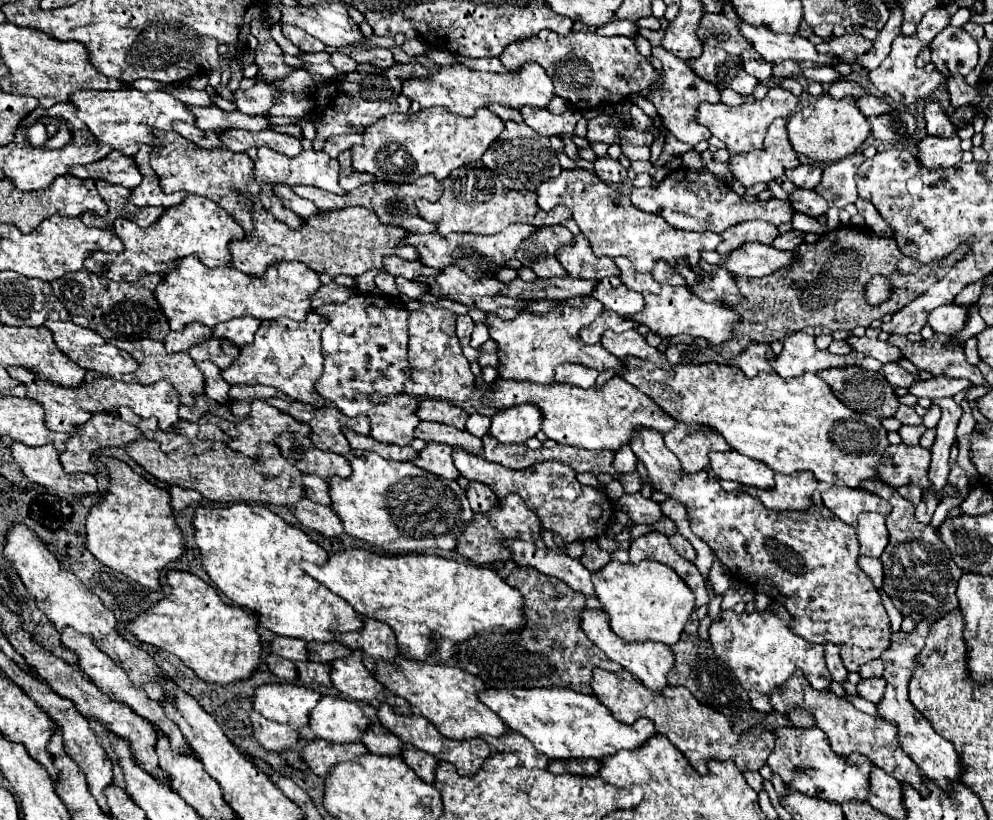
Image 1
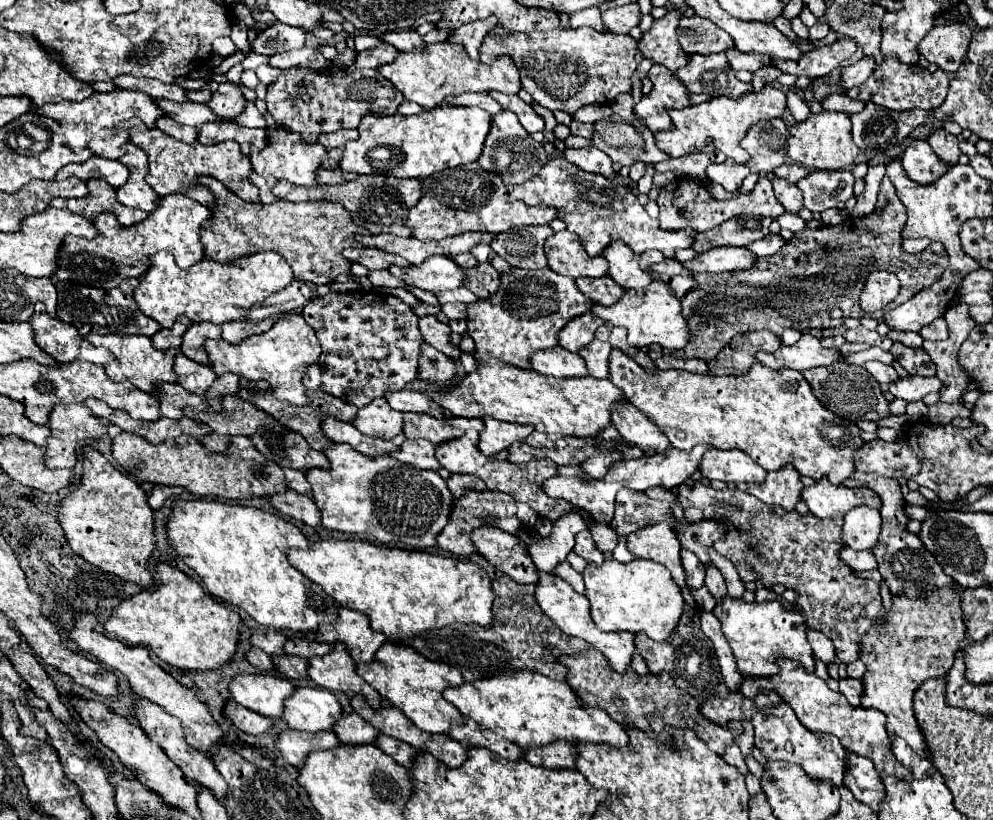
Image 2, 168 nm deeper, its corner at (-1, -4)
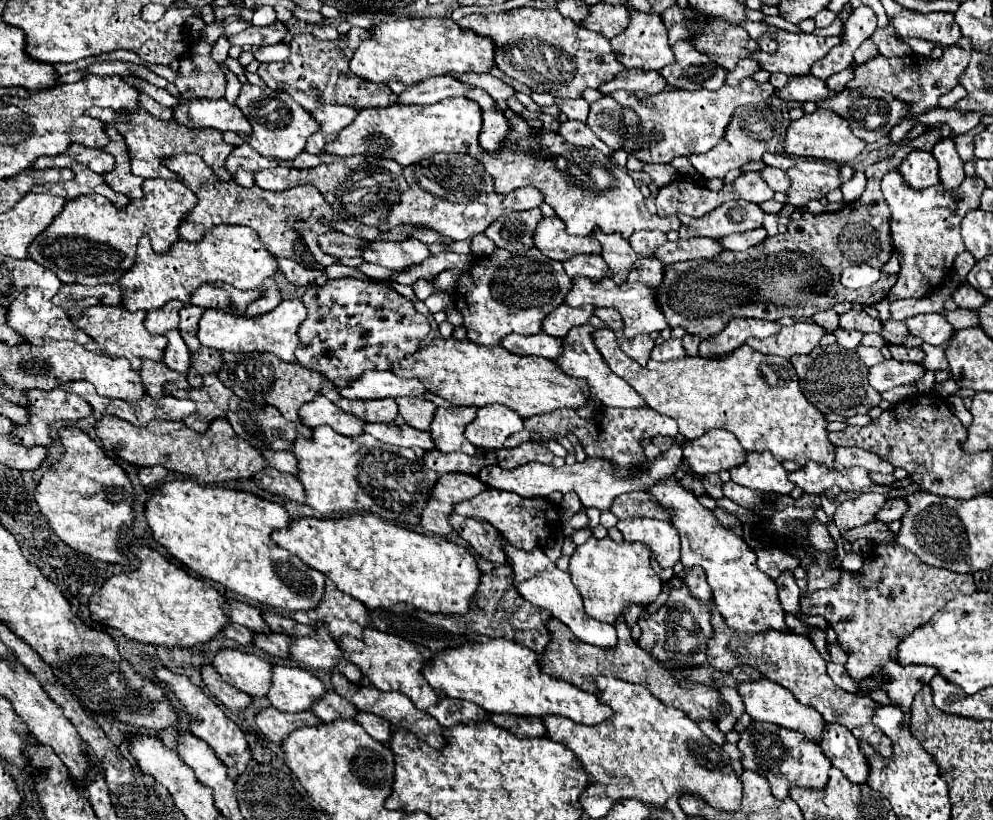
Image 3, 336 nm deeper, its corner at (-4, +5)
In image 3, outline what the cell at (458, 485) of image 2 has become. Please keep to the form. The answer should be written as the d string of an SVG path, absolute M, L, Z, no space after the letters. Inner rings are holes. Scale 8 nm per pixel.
M424 451L424 463L428 463L428 467L432 467L432 471L436 473L468 473L468 475L478 475L478 471L486 465L490 465L488 461L490 455L486 457L470 457L464 453L442 453L442 451Z

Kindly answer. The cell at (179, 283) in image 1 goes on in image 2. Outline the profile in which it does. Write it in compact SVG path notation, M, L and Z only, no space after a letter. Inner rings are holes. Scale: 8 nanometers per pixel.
M157 252L151 258L151 268L145 272L139 286L135 288L135 302L143 314L157 320L163 328L171 328L177 322L177 316L187 316L193 322L213 324L231 320L247 322L249 308L279 292L281 288L287 288L293 280L293 270L277 252L245 256L231 266L203 260L201 264L195 264L187 270L181 270L169 252Z

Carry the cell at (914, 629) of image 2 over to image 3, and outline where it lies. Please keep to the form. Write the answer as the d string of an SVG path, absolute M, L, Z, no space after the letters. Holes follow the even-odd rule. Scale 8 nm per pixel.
M876 543L870 555L864 557L864 567L858 575L842 569L840 583L836 583L836 587L802 595L800 611L822 615L832 625L838 645L848 653L844 667L854 681L862 681L876 669L886 671L892 679L884 685L884 691L890 695L894 705L908 715L914 695L936 675L936 669L924 665L900 667L894 659L898 641L902 641L906 633L924 625L936 611L944 609L958 593L970 595L972 591L976 591L972 575L936 569L922 563L900 545Z

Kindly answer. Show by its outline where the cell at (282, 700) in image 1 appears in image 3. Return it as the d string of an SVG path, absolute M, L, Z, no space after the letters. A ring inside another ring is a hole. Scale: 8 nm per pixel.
M224 647L214 655L212 665L226 683L238 687L250 697L264 697L270 689L272 667L258 655L244 653L234 647Z

